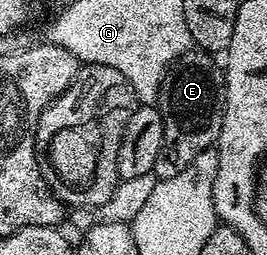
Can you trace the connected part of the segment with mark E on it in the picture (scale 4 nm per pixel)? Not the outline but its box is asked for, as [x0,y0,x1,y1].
[153,51,226,179]

